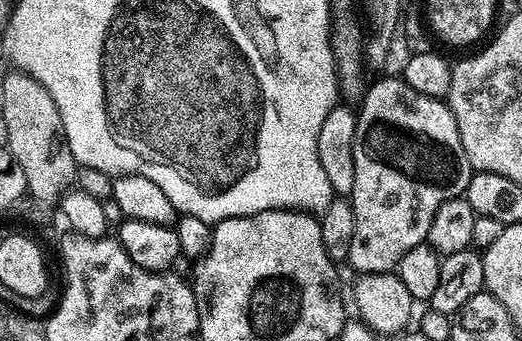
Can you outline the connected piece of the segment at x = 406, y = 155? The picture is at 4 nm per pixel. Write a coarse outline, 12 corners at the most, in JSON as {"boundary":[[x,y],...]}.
{"boundary":[[402,77],[358,105],[346,262],[394,272],[473,174]]}

